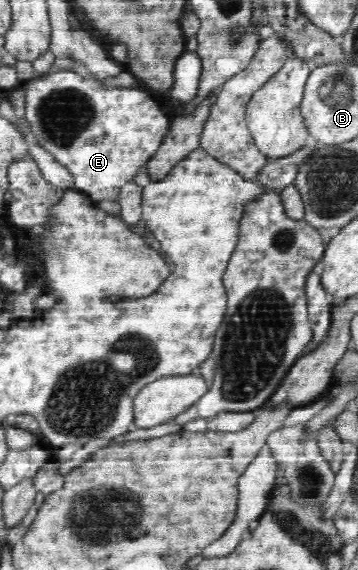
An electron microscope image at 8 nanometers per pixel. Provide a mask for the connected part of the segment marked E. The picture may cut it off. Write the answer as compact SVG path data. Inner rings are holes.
M68 69L25 82L24 114L30 124L30 138L48 150L60 165L72 173L74 189L94 203L108 199L116 201L122 187L133 181L142 165L159 150L164 135L168 134L169 121L158 100L140 88L111 87L96 76L82 76Z

